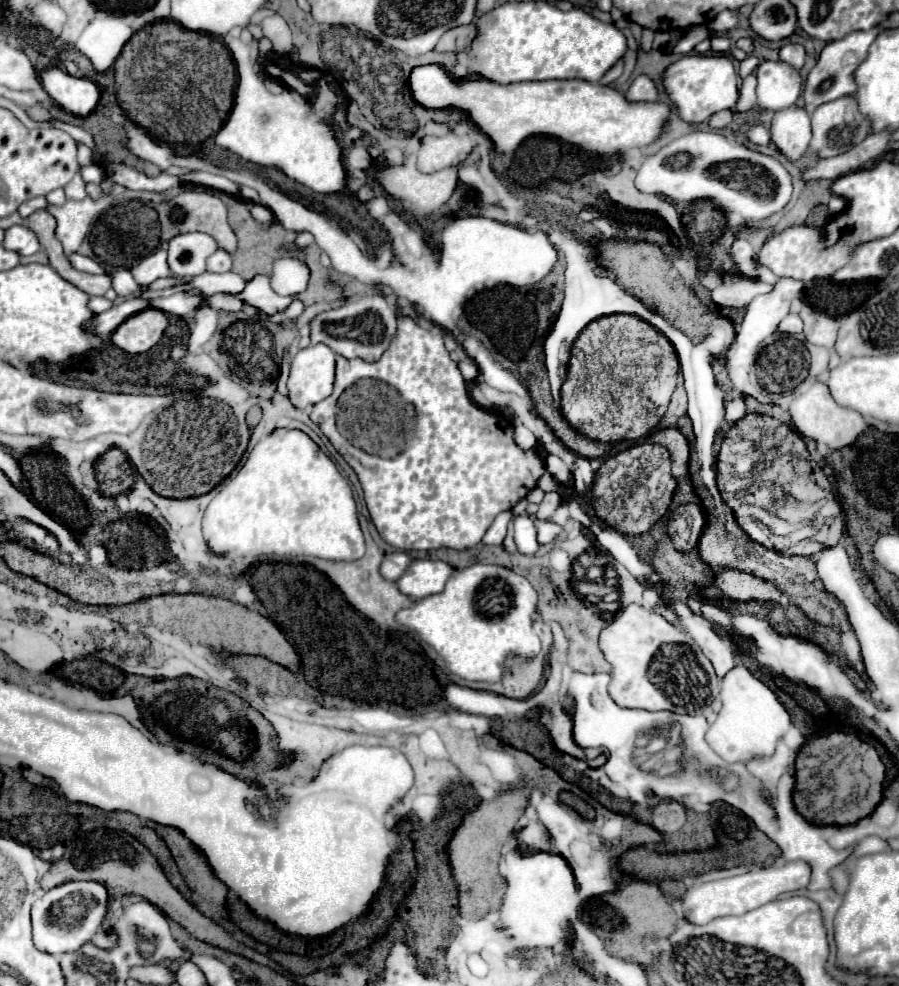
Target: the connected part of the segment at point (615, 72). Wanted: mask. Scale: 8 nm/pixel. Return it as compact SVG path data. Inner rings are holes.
M619 60L615 65L613 65L609 71L601 79L603 85L609 85L609 83L617 80L623 73L624 62Z

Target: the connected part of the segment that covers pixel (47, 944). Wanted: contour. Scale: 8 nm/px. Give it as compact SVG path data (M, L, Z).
M67 882L47 890L31 910L33 942L41 952L61 954L81 948L99 930L107 912L107 890L99 882Z

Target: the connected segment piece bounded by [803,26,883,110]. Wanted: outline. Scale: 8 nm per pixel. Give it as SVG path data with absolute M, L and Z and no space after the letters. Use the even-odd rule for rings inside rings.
M875 26L867 32L853 32L849 36L845 36L843 40L833 40L829 42L823 50L821 56L817 60L817 64L813 66L813 70L807 76L805 82L805 92L803 92L803 100L807 104L807 110L817 108L819 104L825 104L827 100L835 100L839 96L847 96L853 94L857 90L857 82L855 82L855 70L859 68L859 64L867 58L869 46L875 42L875 38L883 32L883 28Z

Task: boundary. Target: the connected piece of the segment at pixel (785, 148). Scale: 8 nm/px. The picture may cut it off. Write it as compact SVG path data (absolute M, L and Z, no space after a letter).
M785 108L771 120L771 140L787 160L799 160L811 142L809 114L803 108Z

